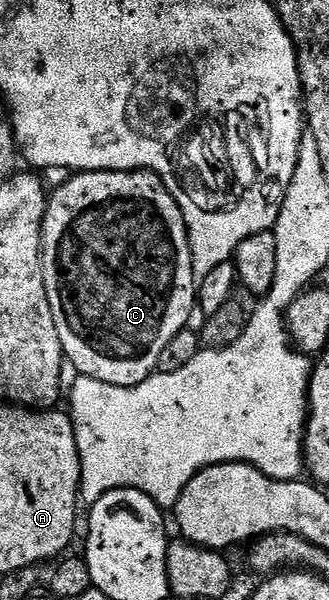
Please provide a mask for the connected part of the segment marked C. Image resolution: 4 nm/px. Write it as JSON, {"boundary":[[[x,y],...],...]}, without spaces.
{"boundary":[[[78,172],[68,177],[66,184],[52,189],[45,205],[45,221],[41,227],[41,265],[43,266],[43,282],[47,290],[47,302],[51,306],[51,314],[55,318],[55,330],[59,330],[61,350],[66,361],[74,364],[80,375],[90,376],[99,382],[114,384],[120,388],[134,388],[147,377],[157,372],[159,354],[163,354],[163,346],[175,338],[190,323],[189,315],[195,312],[199,277],[193,273],[190,229],[185,229],[185,216],[182,205],[163,186],[161,176],[151,172]]]}

